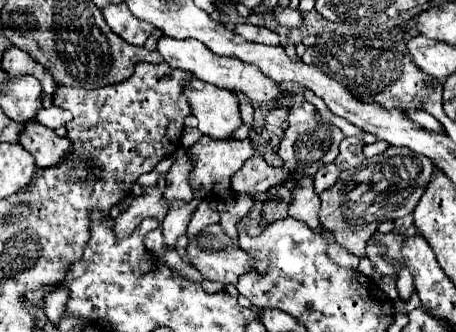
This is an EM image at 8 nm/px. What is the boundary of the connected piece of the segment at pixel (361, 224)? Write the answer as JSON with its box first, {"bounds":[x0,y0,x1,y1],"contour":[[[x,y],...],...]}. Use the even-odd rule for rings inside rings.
{"bounds":[318,158,434,258],"contour":[[[426,158],[428,162],[428,180],[420,180],[418,186],[414,186],[414,182],[400,182],[404,184],[402,188],[394,188],[396,192],[392,194],[390,190],[386,192],[364,192],[358,200],[348,200],[348,186],[344,182],[336,182],[330,190],[324,190],[320,194],[320,210],[318,210],[318,218],[320,218],[320,224],[324,230],[332,232],[334,234],[334,240],[336,244],[340,244],[344,250],[348,250],[350,254],[358,256],[358,258],[366,258],[366,242],[370,240],[370,236],[376,232],[378,224],[386,222],[386,220],[394,220],[394,218],[400,218],[400,216],[406,216],[414,210],[416,202],[420,200],[422,192],[424,192],[424,186],[430,182],[430,176],[434,172],[434,166],[432,162]],[[400,192],[400,194],[398,194]],[[380,202],[380,204],[378,204]],[[394,202],[400,202],[404,206],[392,206]]]}

